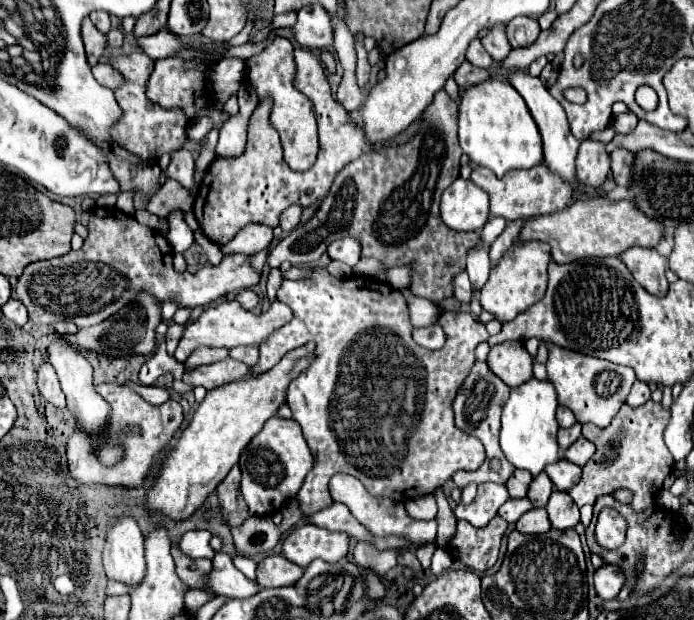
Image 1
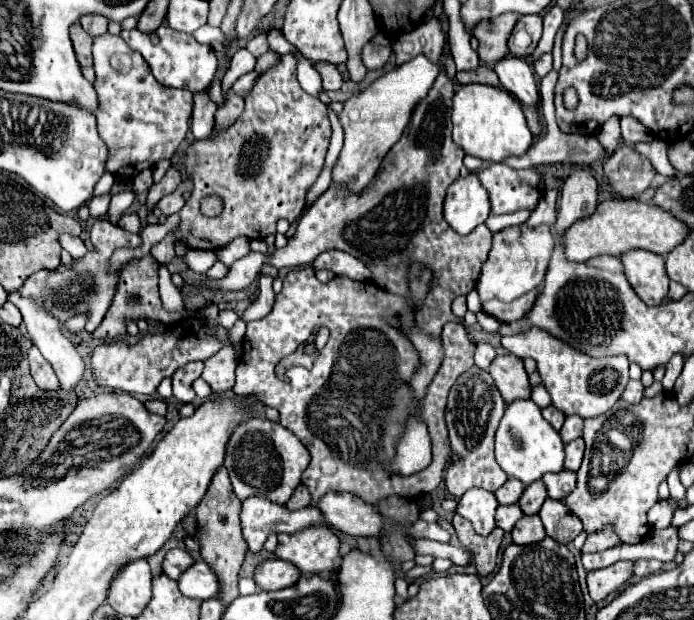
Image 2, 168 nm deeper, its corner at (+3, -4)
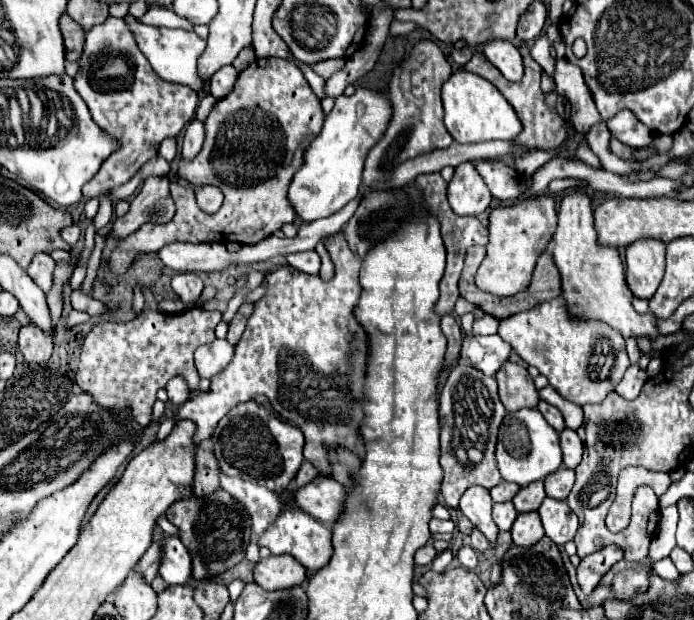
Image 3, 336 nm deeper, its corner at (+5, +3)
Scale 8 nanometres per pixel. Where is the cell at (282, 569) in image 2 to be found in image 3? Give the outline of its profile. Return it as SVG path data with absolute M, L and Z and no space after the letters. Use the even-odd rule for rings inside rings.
M270 555L256 563L254 581L266 591L290 589L306 581L306 569L292 555Z

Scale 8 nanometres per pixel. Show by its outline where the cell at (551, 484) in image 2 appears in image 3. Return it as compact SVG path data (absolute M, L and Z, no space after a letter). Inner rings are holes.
M558 469L558 473L552 473L544 479L544 487L546 487L546 495L558 501L564 501L570 493L574 485L574 471L572 469Z

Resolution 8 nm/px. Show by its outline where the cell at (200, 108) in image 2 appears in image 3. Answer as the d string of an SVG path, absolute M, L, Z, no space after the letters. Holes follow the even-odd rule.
M194 119L188 125L186 135L184 135L184 143L182 143L182 159L184 161L192 161L192 157L198 155L198 151L202 147L202 139L204 139L204 125Z

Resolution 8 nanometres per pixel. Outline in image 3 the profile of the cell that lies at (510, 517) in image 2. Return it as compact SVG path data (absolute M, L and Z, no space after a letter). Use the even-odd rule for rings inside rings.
M496 503L492 517L494 517L494 523L498 525L500 531L510 531L514 519L518 517L518 511L514 509L512 503Z

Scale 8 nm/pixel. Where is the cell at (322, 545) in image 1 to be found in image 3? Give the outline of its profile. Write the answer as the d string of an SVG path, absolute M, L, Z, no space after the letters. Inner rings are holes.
M294 507L282 509L278 519L266 529L266 533L262 533L258 545L268 547L272 555L288 553L294 559L298 559L306 569L312 569L312 571L322 569L332 557L332 533L330 533L330 529L324 527L314 517L310 517L308 513L302 513L300 509L294 509Z

